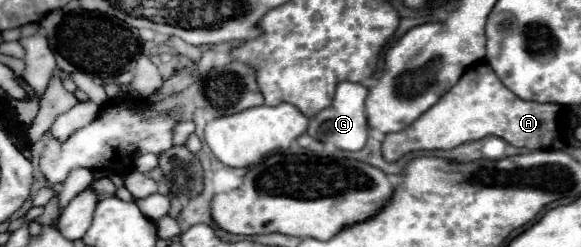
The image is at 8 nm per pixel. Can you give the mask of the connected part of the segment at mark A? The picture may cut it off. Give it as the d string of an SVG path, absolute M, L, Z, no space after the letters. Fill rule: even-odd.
M478 63L470 67L460 81L444 93L434 107L430 107L416 123L404 127L402 131L388 133L382 151L388 161L396 161L410 151L432 151L432 149L454 149L468 141L478 141L486 135L496 135L508 143L524 149L562 149L558 133L558 113L560 105L556 103L532 103L518 99L508 91L502 81L496 77L488 63Z

